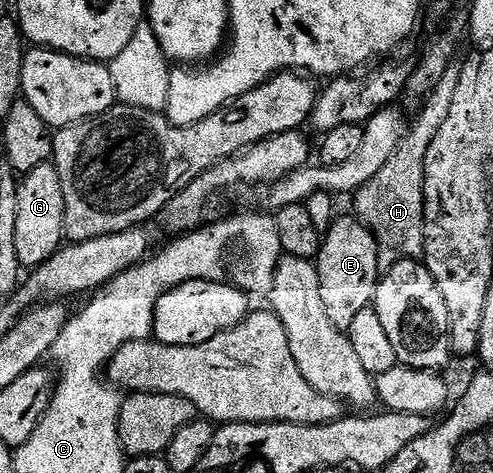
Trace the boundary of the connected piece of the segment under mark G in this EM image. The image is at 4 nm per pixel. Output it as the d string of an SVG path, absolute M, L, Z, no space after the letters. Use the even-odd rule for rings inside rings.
M51 162L33 168L33 172L22 175L17 192L17 256L24 268L36 268L53 257L64 245L65 192L61 192L61 176Z

